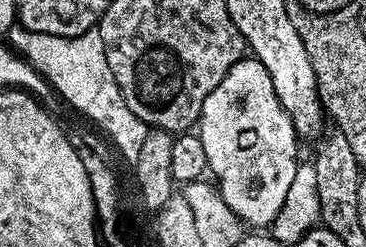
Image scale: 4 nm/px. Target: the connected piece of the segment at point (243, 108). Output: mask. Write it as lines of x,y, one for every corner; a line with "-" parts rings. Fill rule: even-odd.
244,57
228,69
224,79
202,102
196,131
204,141
204,153
208,153
208,171
211,176
214,174
218,178
216,187
221,192
223,201
243,224
251,223
254,226
251,228
254,229
269,228
266,226
273,219
279,218
296,170
294,163
296,136
286,110
276,97
276,89
272,89
272,77
268,77
268,69
264,69
259,59

